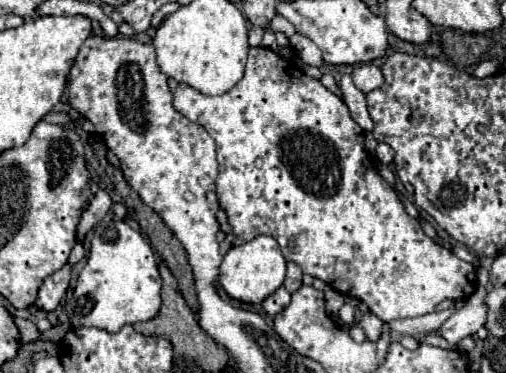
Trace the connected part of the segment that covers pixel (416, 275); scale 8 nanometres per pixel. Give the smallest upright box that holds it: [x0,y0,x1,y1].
[174,48,476,322]

